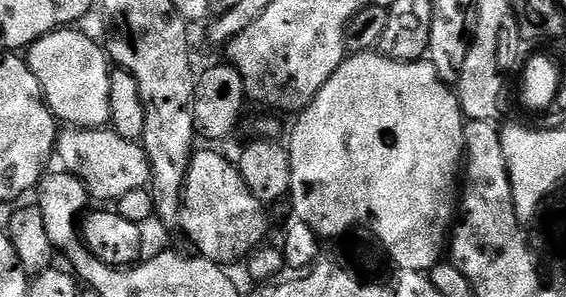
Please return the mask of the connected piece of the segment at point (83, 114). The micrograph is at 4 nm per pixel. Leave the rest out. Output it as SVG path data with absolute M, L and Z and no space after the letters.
M63 27L44 35L25 50L24 60L42 88L46 105L63 126L101 129L110 125L112 103L108 103L108 83L112 62L102 49L78 27Z

